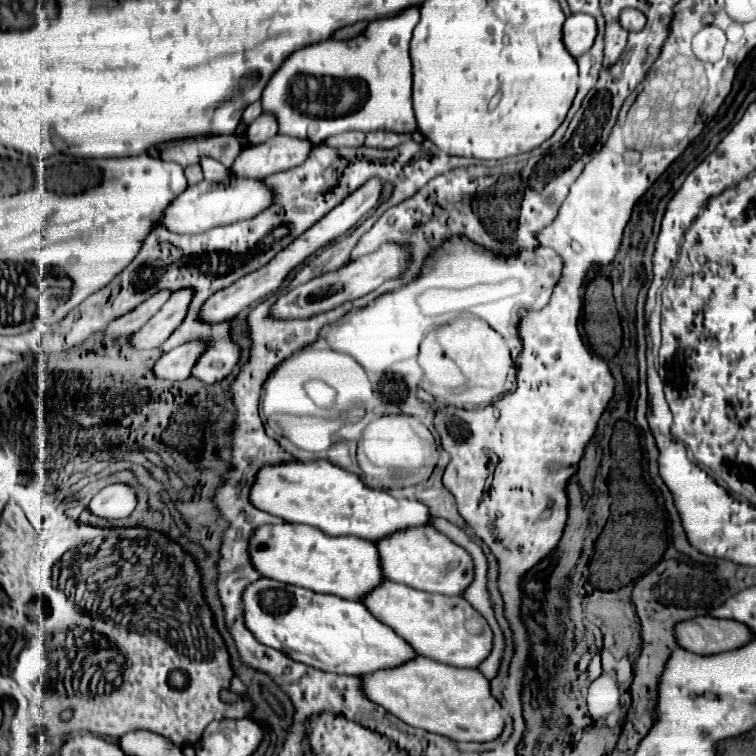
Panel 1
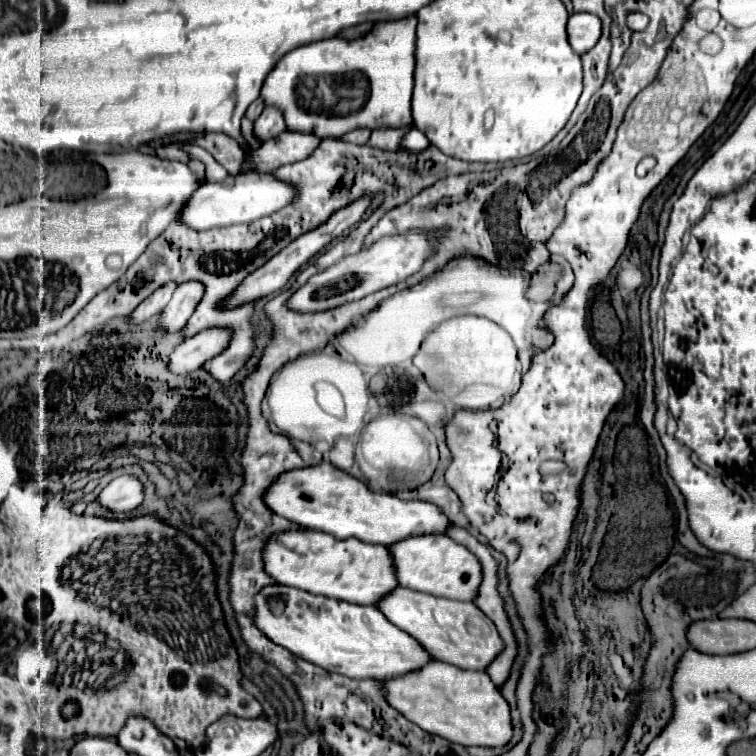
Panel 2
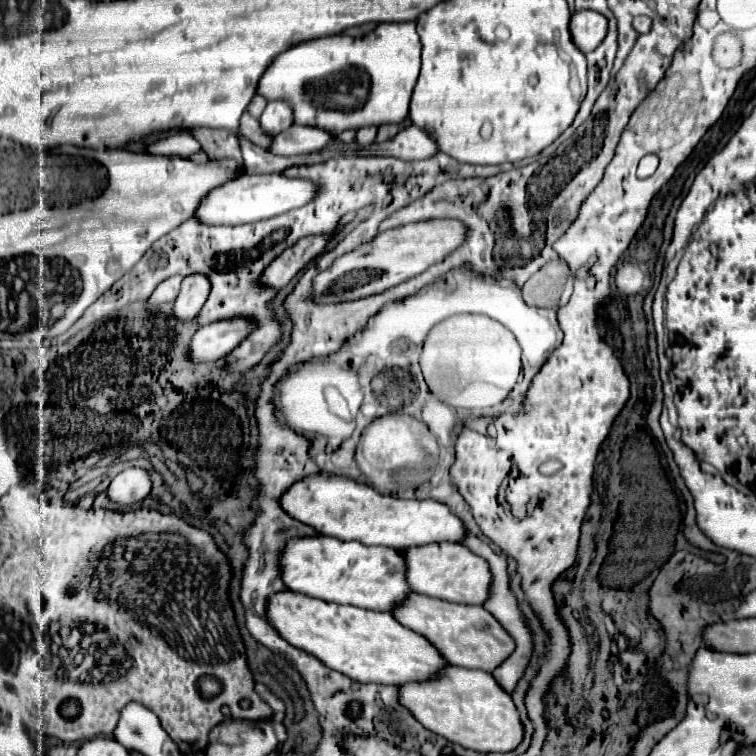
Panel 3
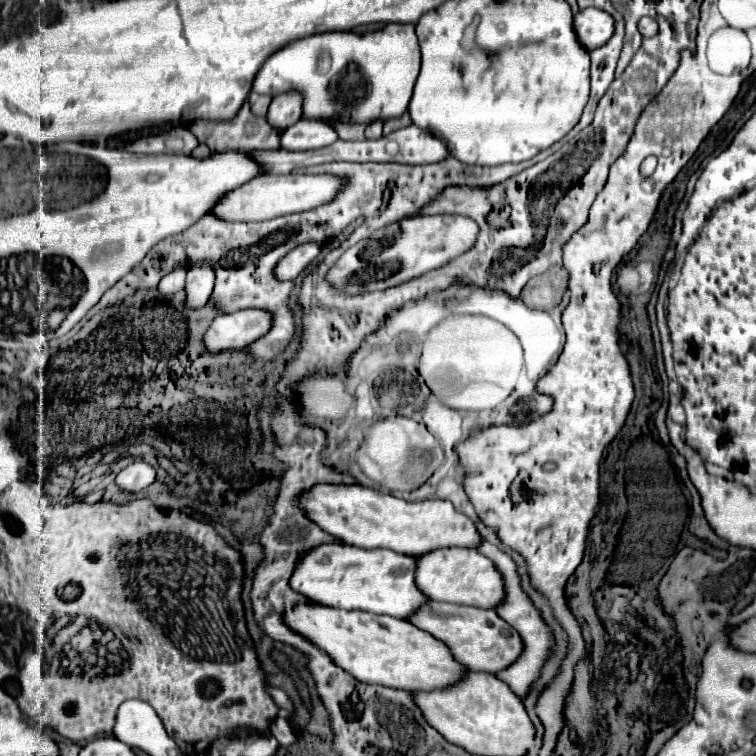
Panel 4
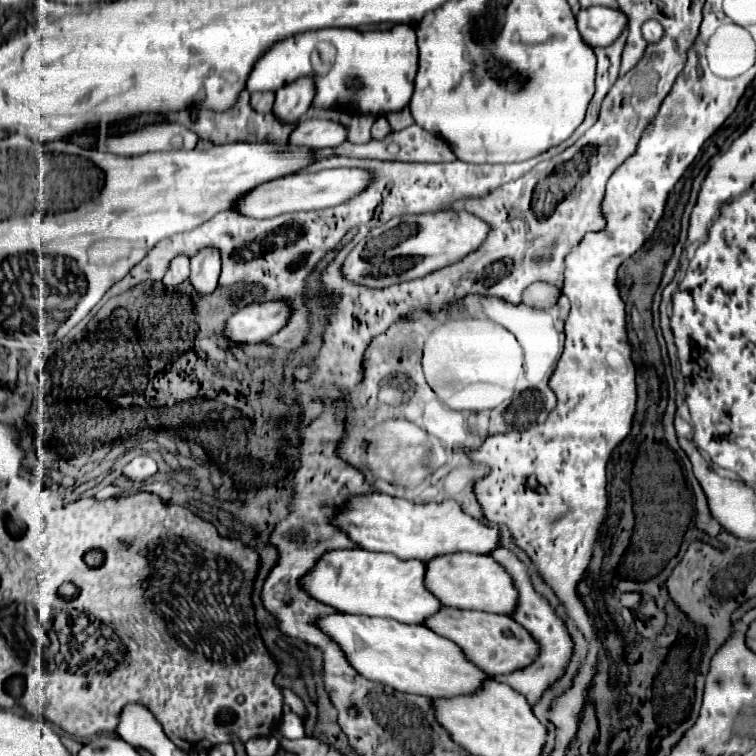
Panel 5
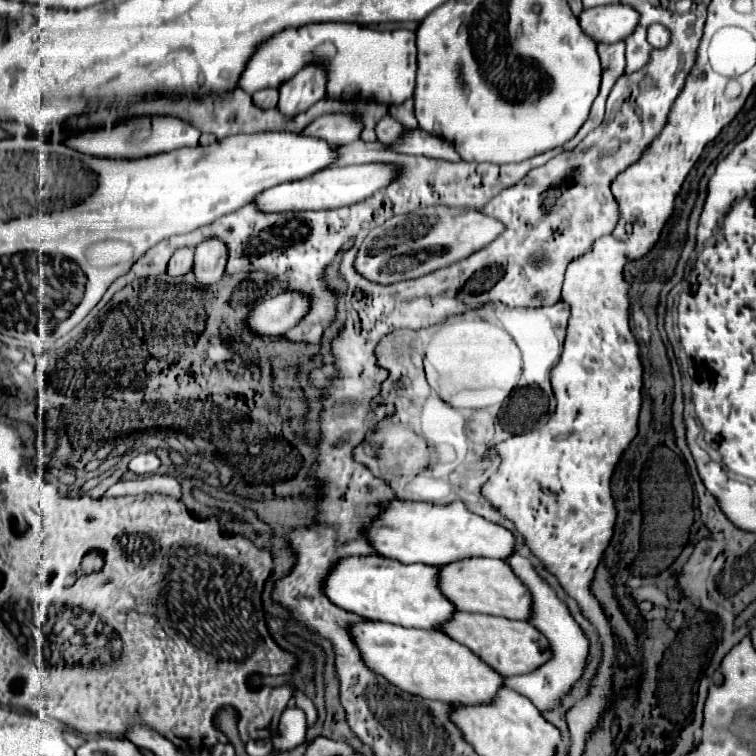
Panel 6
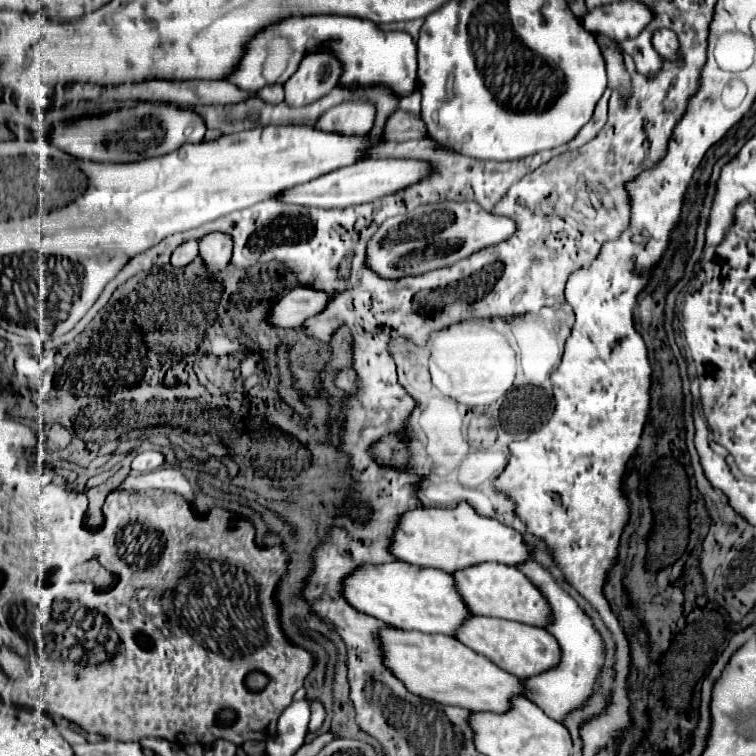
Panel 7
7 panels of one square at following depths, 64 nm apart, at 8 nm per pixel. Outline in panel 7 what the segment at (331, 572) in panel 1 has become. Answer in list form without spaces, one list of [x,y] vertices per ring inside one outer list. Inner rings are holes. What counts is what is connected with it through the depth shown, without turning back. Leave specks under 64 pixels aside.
[[[406,562],[358,568],[344,580],[344,596],[348,596],[348,602],[360,612],[368,612],[370,616],[376,616],[400,630],[456,636],[464,620],[472,618],[472,612],[468,612],[460,592],[456,592],[452,574]]]

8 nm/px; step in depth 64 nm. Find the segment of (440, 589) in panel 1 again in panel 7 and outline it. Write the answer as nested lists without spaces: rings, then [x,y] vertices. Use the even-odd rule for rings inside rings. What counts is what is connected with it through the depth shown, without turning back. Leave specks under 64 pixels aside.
[[[492,562],[478,564],[474,568],[456,572],[454,580],[456,580],[458,592],[462,594],[472,614],[514,620],[514,622],[536,626],[536,628],[546,628],[546,624],[552,622],[552,608],[546,596],[542,596],[542,592],[514,566],[492,564]]]

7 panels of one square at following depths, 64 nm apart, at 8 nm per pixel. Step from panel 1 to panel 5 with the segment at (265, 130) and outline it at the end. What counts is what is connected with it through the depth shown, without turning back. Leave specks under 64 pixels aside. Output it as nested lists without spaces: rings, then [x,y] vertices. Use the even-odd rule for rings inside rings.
[[[304,76],[300,80],[294,80],[294,84],[286,84],[276,92],[274,116],[280,118],[280,122],[296,122],[312,106],[314,96],[316,86],[312,78]]]

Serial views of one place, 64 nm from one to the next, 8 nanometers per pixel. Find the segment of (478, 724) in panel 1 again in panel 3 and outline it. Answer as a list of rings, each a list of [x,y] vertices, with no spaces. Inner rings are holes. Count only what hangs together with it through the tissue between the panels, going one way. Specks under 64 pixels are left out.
[[[446,666],[436,680],[400,686],[400,702],[428,730],[468,750],[484,754],[514,752],[524,740],[524,724],[512,696],[488,672]]]

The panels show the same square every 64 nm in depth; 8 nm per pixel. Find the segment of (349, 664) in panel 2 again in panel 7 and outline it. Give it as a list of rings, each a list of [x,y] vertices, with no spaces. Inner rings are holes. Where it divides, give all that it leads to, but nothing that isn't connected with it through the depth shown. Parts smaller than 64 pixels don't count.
[[[382,630],[386,666],[400,678],[412,694],[430,698],[440,704],[460,706],[468,712],[508,712],[514,698],[526,696],[522,678],[498,668],[492,660],[476,654],[456,638],[440,634]]]

